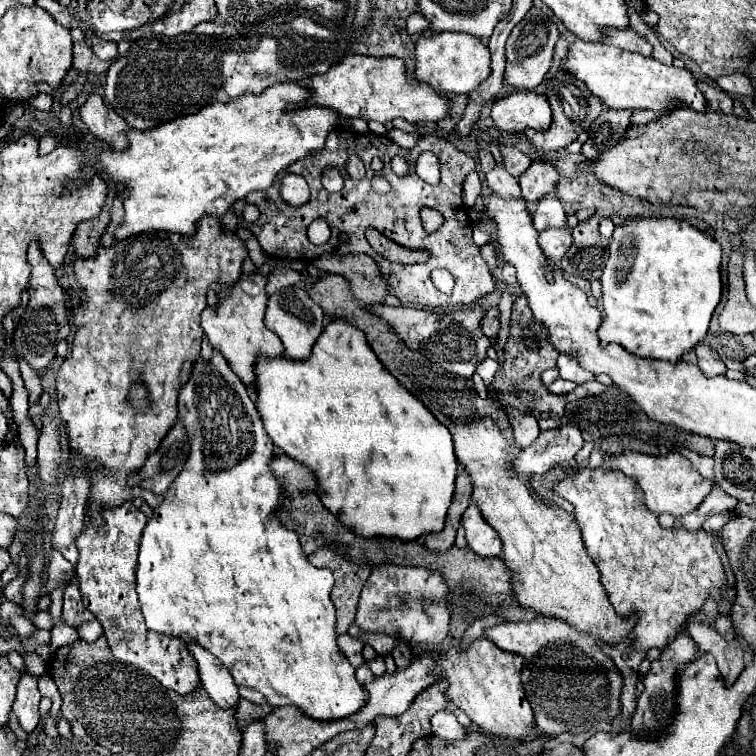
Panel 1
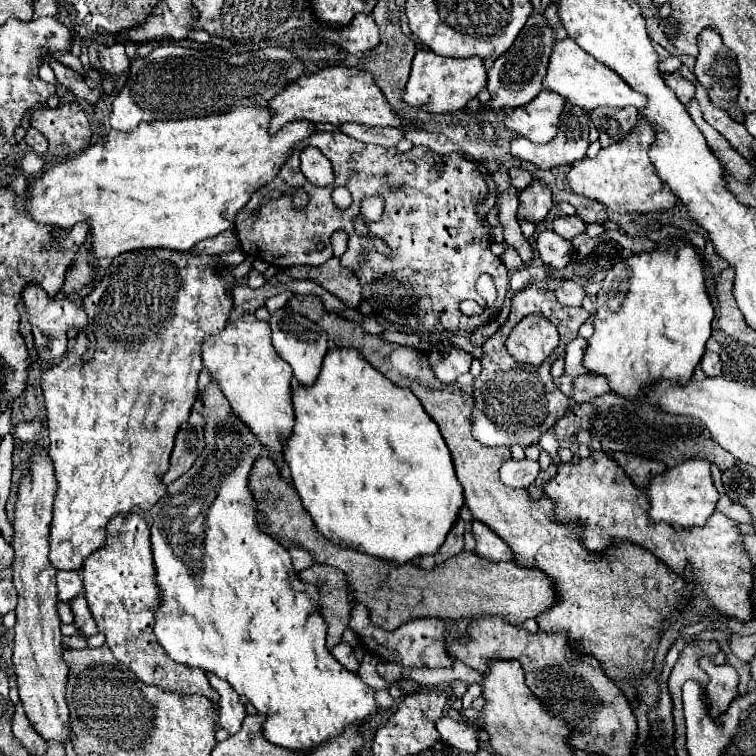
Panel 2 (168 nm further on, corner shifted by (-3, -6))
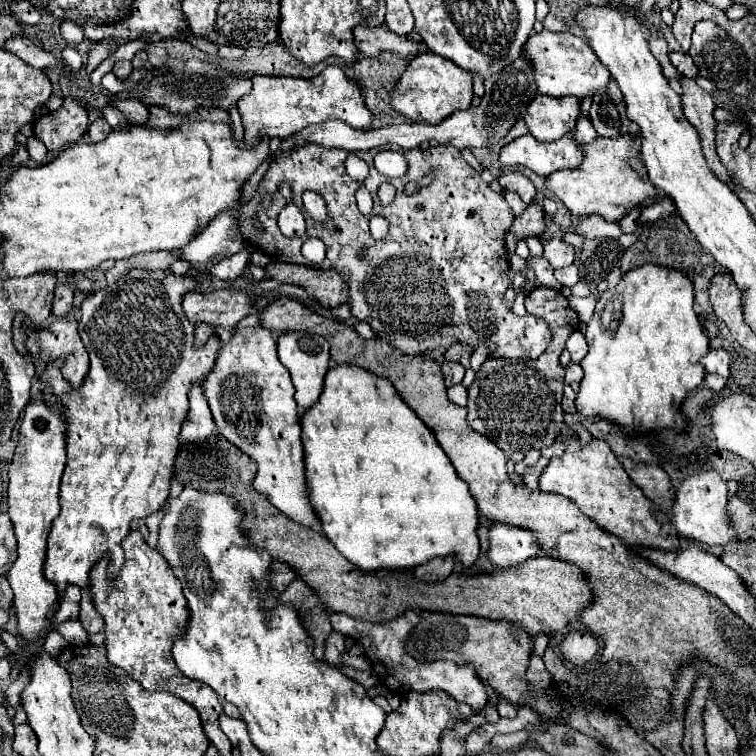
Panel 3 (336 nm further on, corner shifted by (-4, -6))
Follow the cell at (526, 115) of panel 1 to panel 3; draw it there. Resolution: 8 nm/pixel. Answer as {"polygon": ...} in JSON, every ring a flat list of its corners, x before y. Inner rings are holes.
{"polygon":[[539,94,525,112,525,124,537,142,555,142,569,132,579,118,579,98]]}

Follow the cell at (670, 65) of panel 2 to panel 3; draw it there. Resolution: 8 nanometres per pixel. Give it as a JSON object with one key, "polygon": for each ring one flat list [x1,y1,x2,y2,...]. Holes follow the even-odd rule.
{"polygon":[[671,52,671,54,669,54,669,60,671,60,671,64,673,64,683,76,687,76,687,78,695,78,695,76,697,76,697,66,695,66,695,62,689,58,689,54,685,54,685,52]]}

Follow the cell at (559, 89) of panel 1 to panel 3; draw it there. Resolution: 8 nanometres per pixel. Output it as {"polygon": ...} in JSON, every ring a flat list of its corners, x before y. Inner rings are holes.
{"polygon":[[573,130,545,146,537,146,535,138,525,134,503,146,499,162,503,166,527,166,539,176,549,176,557,170,579,166,583,162,583,146,575,140]]}

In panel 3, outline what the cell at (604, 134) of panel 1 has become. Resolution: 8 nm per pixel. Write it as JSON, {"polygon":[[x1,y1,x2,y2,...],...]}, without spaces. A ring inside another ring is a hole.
{"polygon":[[611,80,611,86,593,98,589,118,599,136,615,138,619,134,637,134,639,126,627,118,625,100,621,96,619,86]]}

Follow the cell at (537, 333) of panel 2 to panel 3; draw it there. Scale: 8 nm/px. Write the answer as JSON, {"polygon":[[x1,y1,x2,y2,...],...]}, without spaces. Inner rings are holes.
{"polygon":[[307,142,303,146,295,146,291,150,277,152,271,158,269,170,265,172,259,188,255,190,253,200,247,202,247,206,239,214,239,228,241,228,243,240,249,246,253,246,255,250,261,250,263,254,267,254,271,260,305,264,307,260,301,254,301,244,311,236,321,238,327,246,327,256,321,264,317,264,317,268,323,268,323,270,333,268,339,274,343,274,343,278,349,284,351,314,363,322,371,324,371,328,377,332,379,338,387,340,391,346,403,350,405,354,431,354,433,350,447,348,455,342,465,342,471,348,477,348,479,344,487,342,487,344,491,344,491,356,521,358,521,360,539,358,551,342,549,324,530,314,524,317,515,316,503,304,503,294,511,284,507,250,505,250,505,230,513,222,513,212,507,206,505,198,489,188,489,184,481,178,481,174,463,160,461,152,455,150,455,146,445,144,445,146,437,146,437,148,429,148,429,150,419,150,419,148,403,150,403,148,399,148,397,152,401,152,409,162,409,170,401,178,387,178,377,172,377,168,373,166,373,158,377,152,381,152,381,150,357,152,357,156,369,164,369,176,363,182,351,180,351,176,345,172,345,160,349,156,347,150,325,148,321,144],[429,172,435,174,435,180,429,186,423,186,421,190,417,190,411,196,403,192,405,182,421,180],[283,182,291,186,293,202,301,208,305,222,307,222,307,232,299,238,285,238,277,226,279,210,287,204,287,200,279,192,279,184,283,184],[383,182,389,182,397,188,397,196,387,208,381,208,381,204,377,200,377,188],[359,186,365,186,373,194,373,210,367,216,363,216,359,212,357,202,355,202,355,192,359,190],[305,190,313,190,325,198,327,208,329,208,329,216,331,216,329,222,315,222,307,214,307,210,303,208,303,202,301,202,301,196],[263,192,273,194,273,204,267,210,257,210,257,204,263,198],[375,214,385,216,389,222,389,234,383,240,373,240,371,232,369,232,369,218],[255,216,261,222,261,230,257,230,257,226,253,224],[363,246,367,248,367,256,365,256,365,260,359,260,359,250]]}

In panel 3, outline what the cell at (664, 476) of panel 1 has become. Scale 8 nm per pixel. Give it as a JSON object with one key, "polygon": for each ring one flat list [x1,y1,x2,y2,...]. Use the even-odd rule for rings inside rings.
{"polygon":[[703,470,701,474,687,476,681,480,679,488,675,490,675,500,671,506,671,524,675,526,677,534,691,538,695,542,707,546,725,546,735,538,735,530,727,518,727,484,715,470]]}

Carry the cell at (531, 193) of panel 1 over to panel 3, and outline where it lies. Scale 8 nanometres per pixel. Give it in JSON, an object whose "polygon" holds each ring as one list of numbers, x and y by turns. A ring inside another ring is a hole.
{"polygon":[[533,200,519,216,515,216,513,224,509,226,507,234,505,234,505,246,507,252,513,254,515,252,515,242,527,236,539,236,545,230,545,210,541,200]]}

